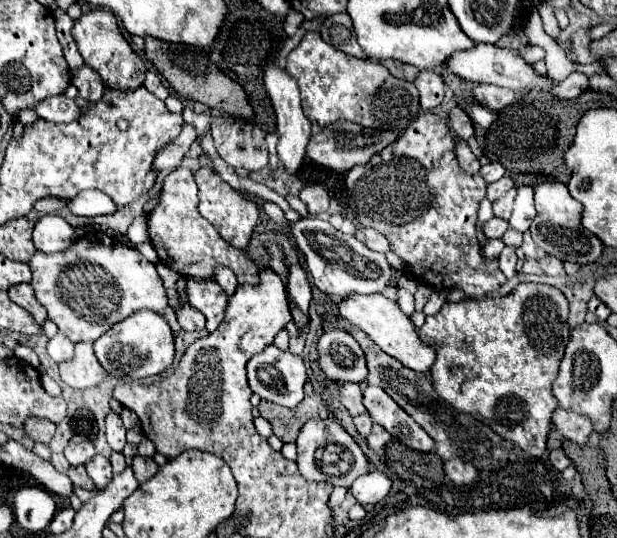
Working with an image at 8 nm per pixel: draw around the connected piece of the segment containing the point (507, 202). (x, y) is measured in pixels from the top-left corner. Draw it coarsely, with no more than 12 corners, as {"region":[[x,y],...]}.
{"region":[[515,189],[501,201],[493,203],[493,213],[501,219],[509,219]]}

